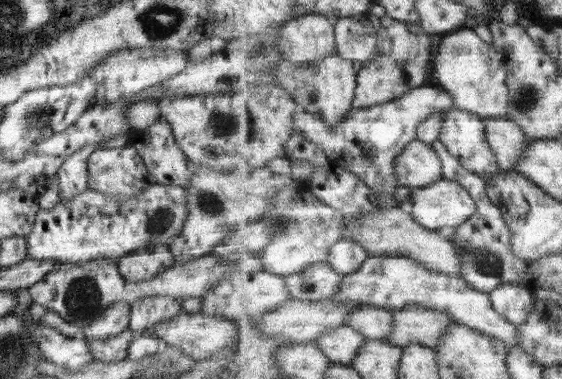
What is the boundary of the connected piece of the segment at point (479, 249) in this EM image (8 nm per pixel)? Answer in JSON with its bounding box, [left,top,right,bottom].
[433,139,531,292]

